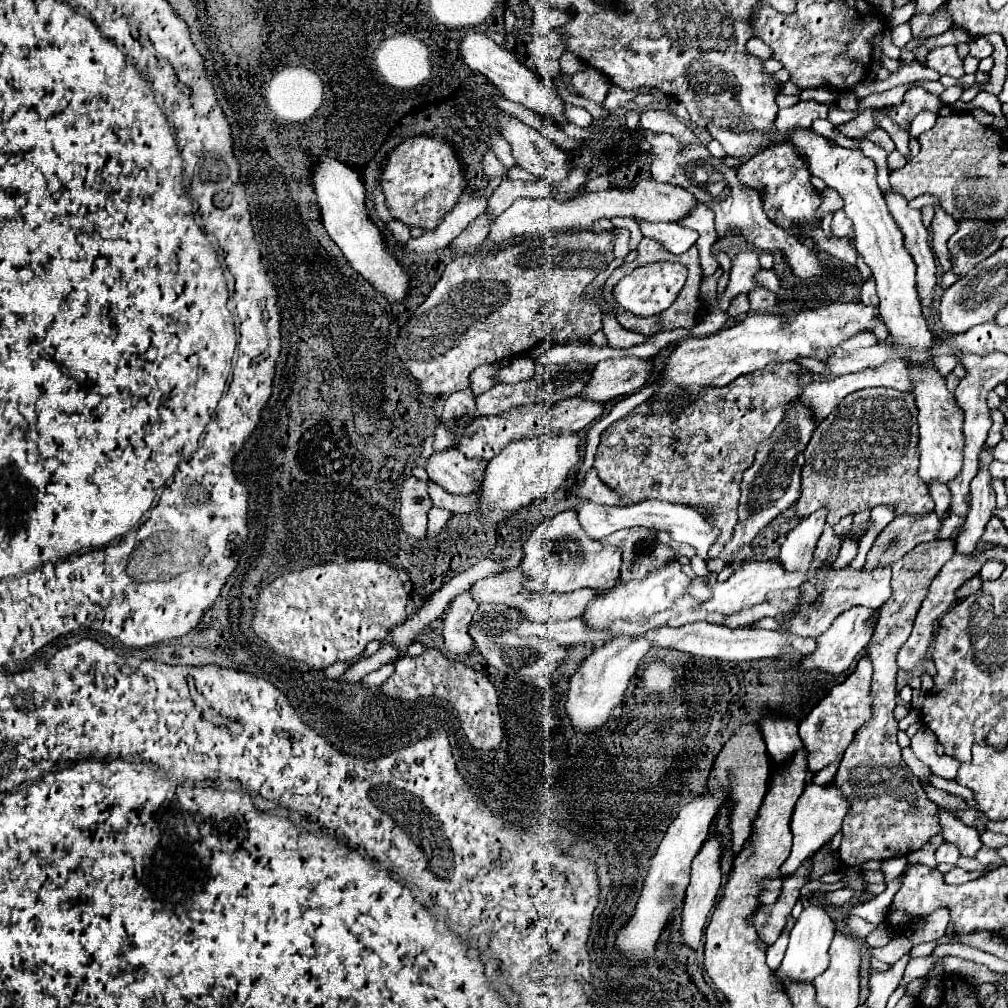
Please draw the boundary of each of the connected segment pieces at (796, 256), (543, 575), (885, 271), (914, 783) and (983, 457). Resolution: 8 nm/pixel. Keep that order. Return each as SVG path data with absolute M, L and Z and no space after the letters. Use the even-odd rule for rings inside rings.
M648 134L646 142L650 144L650 154L652 154L652 166L650 166L652 178L656 182L682 186L690 190L702 204L706 204L716 216L714 220L716 220L718 238L734 234L734 236L742 236L744 240L752 242L756 248L764 252L772 252L774 248L782 250L788 258L790 268L800 278L812 278L822 274L822 264L818 256L812 250L808 250L804 244L800 244L794 234L770 222L770 218L762 208L758 190L744 186L738 180L736 170L724 166L724 162L714 158L706 146L684 146L670 134Z
M566 510L540 524L530 534L524 544L524 560L520 570L528 574L530 580L524 586L532 592L570 592L578 588L604 590L620 576L620 556L622 552L618 546L604 546L602 542L588 538L580 528L576 510ZM564 538L568 538L568 546L564 544Z
M794 130L794 134L786 134L786 138L774 138L770 148L790 142L798 154L806 160L808 170L812 176L818 176L826 182L826 186L836 188L844 200L844 212L854 224L854 242L858 254L864 258L864 264L872 270L876 280L876 290L880 298L880 318L886 324L886 330L904 354L906 364L910 366L910 380L912 380L912 394L918 406L918 426L920 426L920 478L928 484L938 480L948 484L956 478L962 468L962 408L956 404L954 394L948 392L946 380L938 374L934 366L934 356L930 348L934 344L934 336L926 326L926 320L920 310L920 298L916 292L916 270L914 260L910 258L908 250L904 248L902 232L890 212L886 208L884 196L876 184L876 166L870 158L866 158L860 150L840 148L830 144L828 138L806 130Z
M934 540L934 542L924 542L916 548L912 548L908 554L904 554L898 562L892 564L892 596L888 602L882 604L880 608L880 620L876 624L872 642L868 644L868 656L874 668L872 676L872 718L854 734L854 742L846 748L846 754L842 758L842 764L838 768L838 788L846 794L850 806L850 812L846 814L842 822L842 844L838 850L838 856L844 864L862 864L868 860L884 860L884 858L894 858L894 856L906 856L918 848L922 848L932 836L942 832L940 826L940 812L936 810L934 802L928 800L924 794L922 784L910 774L910 768L900 756L900 746L896 742L896 732L898 732L898 722L894 718L894 708L896 708L896 654L902 648L902 644L908 640L910 630L912 630L912 618L916 616L916 610L920 608L922 600L928 594L928 586L932 578L938 574L938 570L950 560L954 554L954 540Z
M982 446L982 454L978 456L980 468L978 474L974 476L970 484L970 494L972 494L972 504L964 522L964 530L956 540L956 552L958 554L972 554L976 550L976 542L982 538L984 528L988 520L992 518L992 510L996 506L996 494L992 490L992 476L988 472L988 466L992 462L990 446Z

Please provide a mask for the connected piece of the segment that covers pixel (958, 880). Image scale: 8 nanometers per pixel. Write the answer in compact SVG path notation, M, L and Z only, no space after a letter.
M956 867L952 869L952 871L950 871L949 873L945 874L944 878L948 884L961 885L966 882L975 880L976 878L979 878L982 875L982 872L967 872L961 868Z

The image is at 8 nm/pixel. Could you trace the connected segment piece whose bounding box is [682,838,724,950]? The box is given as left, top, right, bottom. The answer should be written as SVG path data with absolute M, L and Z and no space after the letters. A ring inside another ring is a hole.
M710 838L702 850L698 852L698 856L692 862L692 878L690 884L686 888L686 900L684 900L684 922L682 922L682 934L684 934L684 942L690 948L698 948L698 942L702 938L702 930L706 926L706 920L716 904L716 896L722 884L722 872L720 872L720 858L722 858L722 840L720 838Z

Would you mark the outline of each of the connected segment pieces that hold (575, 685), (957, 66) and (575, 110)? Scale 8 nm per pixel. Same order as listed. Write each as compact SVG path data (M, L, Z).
M614 636L606 644L594 650L592 656L580 666L580 670L570 678L570 692L566 700L566 712L576 730L594 730L608 722L610 712L622 700L630 676L636 674L638 662L648 654L652 642L648 638L632 638L632 636Z
M944 46L936 48L928 54L928 68L938 70L940 74L948 74L956 80L964 76L964 62L956 52L956 46Z
M566 104L566 116L570 122L582 126L582 128L588 128L592 124L592 116L584 110L584 108L578 108L578 106L572 106L572 104Z

